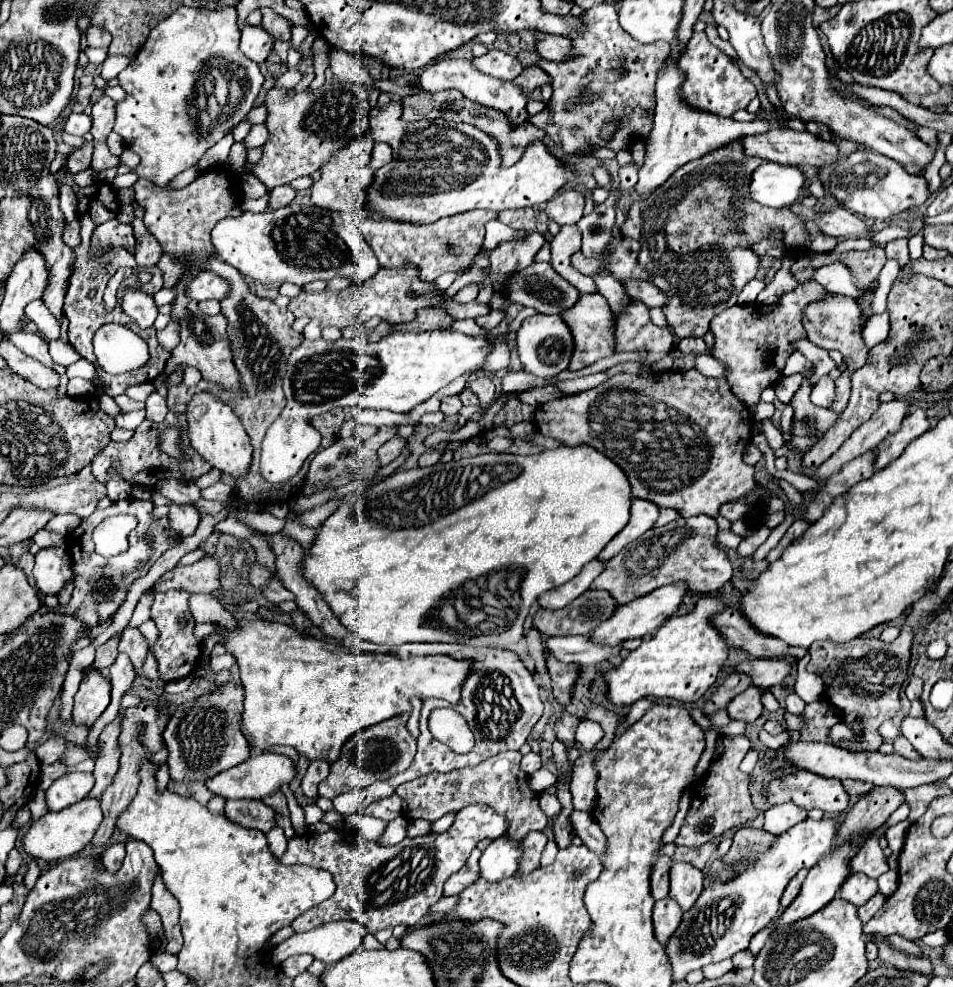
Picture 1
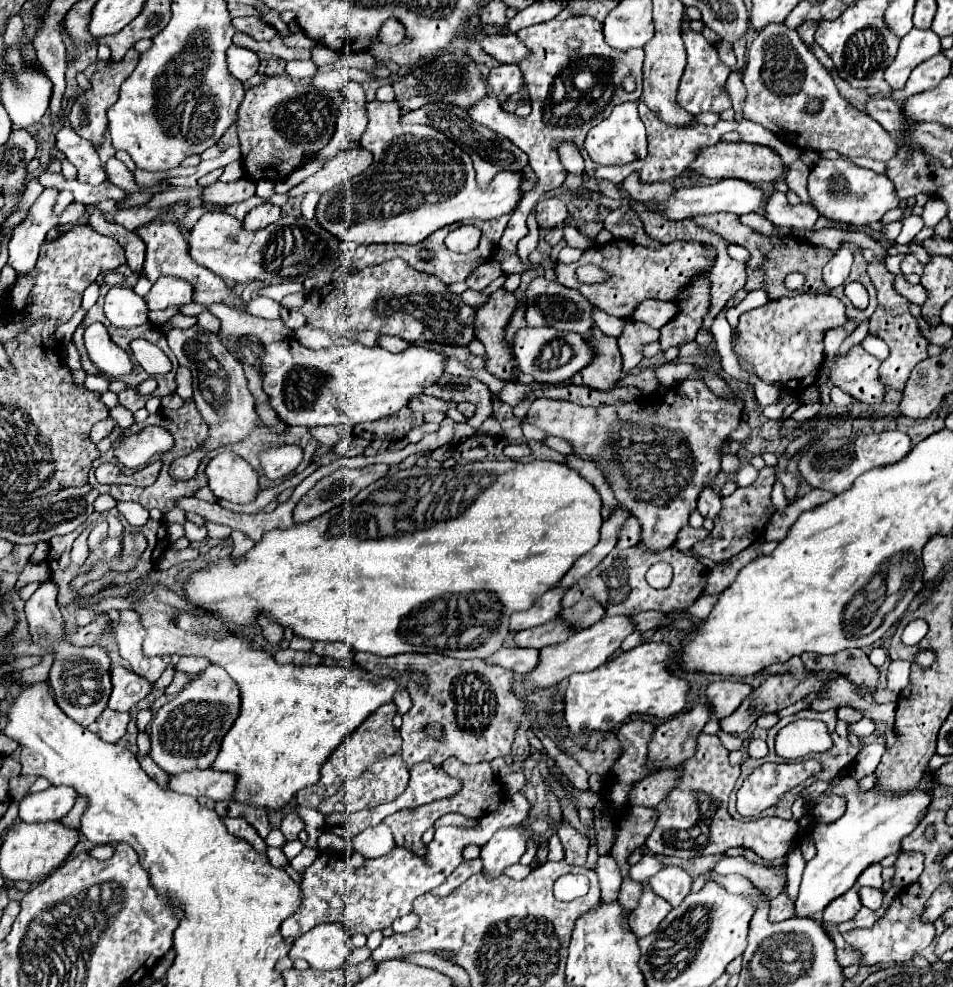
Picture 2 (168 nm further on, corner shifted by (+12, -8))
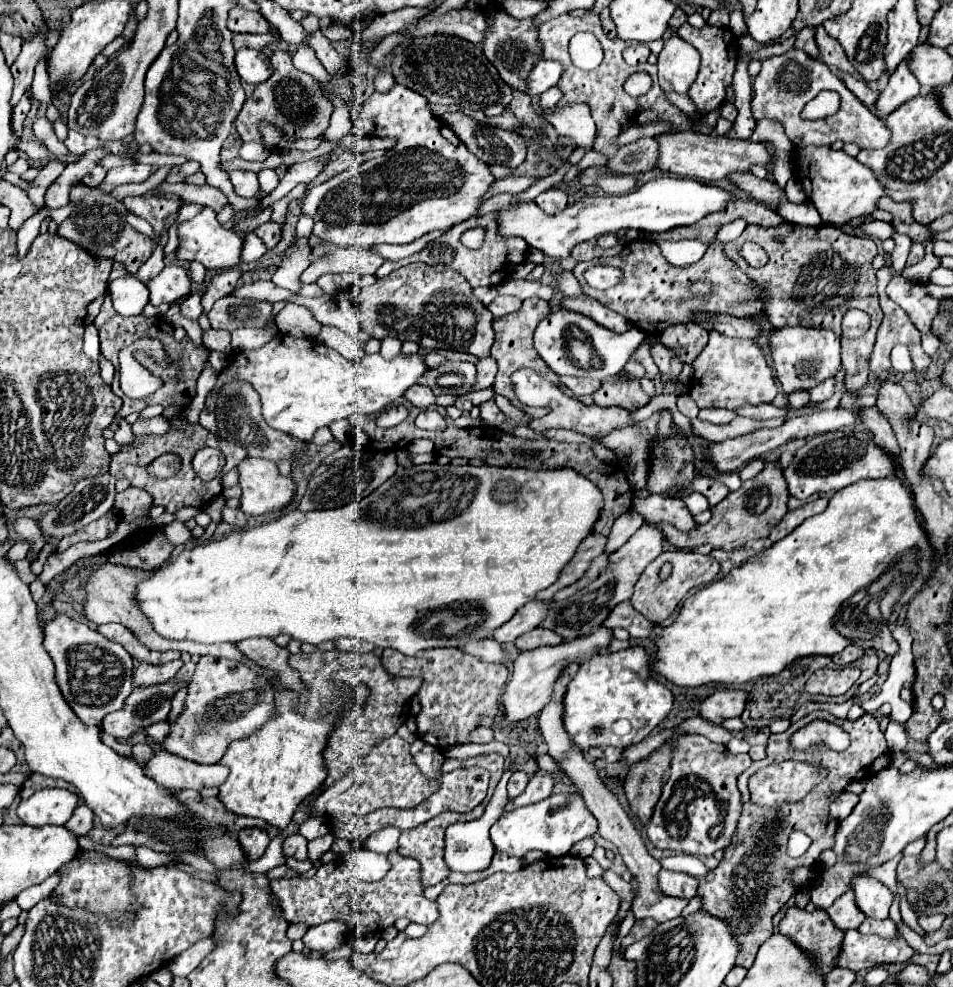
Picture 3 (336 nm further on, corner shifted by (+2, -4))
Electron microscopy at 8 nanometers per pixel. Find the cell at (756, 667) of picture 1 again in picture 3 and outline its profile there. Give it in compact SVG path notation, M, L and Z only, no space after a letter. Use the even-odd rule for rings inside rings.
M717 690L701 704L701 716L713 724L721 724L725 718L741 716L745 708L747 692L745 690Z

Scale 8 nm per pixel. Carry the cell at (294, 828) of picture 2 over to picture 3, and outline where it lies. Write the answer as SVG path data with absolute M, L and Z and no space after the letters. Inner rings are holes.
M299 832L291 834L283 844L283 852L285 852L285 856L293 856L293 858L299 858L299 860L305 860L307 858L307 838L301 836Z

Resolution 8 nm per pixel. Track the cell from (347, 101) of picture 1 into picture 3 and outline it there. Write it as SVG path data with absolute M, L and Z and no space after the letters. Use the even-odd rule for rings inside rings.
M275 50L271 56L271 66L273 76L263 84L255 86L253 94L247 98L241 114L235 120L235 130L239 138L243 142L261 142L259 122L269 122L277 126L279 130L283 130L283 134L287 134L287 138L321 138L329 126L333 102L327 98L327 94L313 76L299 72L291 64L289 52Z

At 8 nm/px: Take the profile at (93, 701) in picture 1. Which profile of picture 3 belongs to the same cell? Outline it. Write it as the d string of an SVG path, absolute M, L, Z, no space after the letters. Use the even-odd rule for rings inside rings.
M57 614L43 626L43 632L45 650L55 662L55 676L63 698L81 718L81 722L99 726L103 716L119 710L125 698L131 694L133 658L127 654L127 650L123 650L123 646L103 638L97 630L73 620L69 614Z

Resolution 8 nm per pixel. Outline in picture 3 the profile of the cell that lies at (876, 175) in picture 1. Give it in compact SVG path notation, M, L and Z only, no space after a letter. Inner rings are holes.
M799 146L797 148L797 166L809 166L807 176L801 178L807 198L819 210L823 222L831 222L835 226L845 224L855 216L865 216L877 210L879 200L887 194L887 188L853 156L843 150L831 148L815 148L815 146Z

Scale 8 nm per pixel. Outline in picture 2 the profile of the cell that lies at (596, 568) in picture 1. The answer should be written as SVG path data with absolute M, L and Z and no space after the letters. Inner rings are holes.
M551 588L537 602L533 602L533 606L529 610L511 614L509 630L511 632L519 632L519 630L541 626L541 624L553 620L559 614L559 610L561 610L563 592L565 592L563 588Z

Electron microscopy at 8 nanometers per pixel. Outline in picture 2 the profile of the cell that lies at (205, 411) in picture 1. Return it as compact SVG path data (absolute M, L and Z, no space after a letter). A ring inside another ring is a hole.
M217 454L205 470L217 498L247 504L257 498L259 474L237 454Z

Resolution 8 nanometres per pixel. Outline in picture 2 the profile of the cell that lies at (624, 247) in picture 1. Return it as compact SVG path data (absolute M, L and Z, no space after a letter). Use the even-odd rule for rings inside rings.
M615 240L603 246L595 246L583 252L583 256L577 262L571 264L557 264L555 274L557 274L557 282L567 286L567 288L575 288L579 290L585 298L589 298L593 302L593 306L597 306L599 310L617 316L617 318L631 318L635 308L649 298L655 300L677 300L681 296L681 292L693 282L695 276L709 276L709 270L713 266L715 258L705 254L703 244L699 242L673 242L667 246L661 246L659 250L651 250L645 246L639 246L631 240ZM583 264L597 264L603 270L607 270L611 274L611 278L603 284L579 284L575 278L575 270Z

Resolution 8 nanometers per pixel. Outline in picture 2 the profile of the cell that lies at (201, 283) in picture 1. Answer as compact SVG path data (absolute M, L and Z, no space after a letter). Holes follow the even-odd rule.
M161 276L145 296L149 310L165 310L173 304L189 304L191 300L191 286L177 278L177 276Z

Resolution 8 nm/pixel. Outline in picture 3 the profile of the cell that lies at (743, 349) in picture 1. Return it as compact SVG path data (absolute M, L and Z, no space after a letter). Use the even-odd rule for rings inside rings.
M803 326L773 328L769 332L769 350L773 356L773 370L779 376L785 394L815 388L823 380L835 376L835 372L841 366L841 342L829 330L803 328Z

